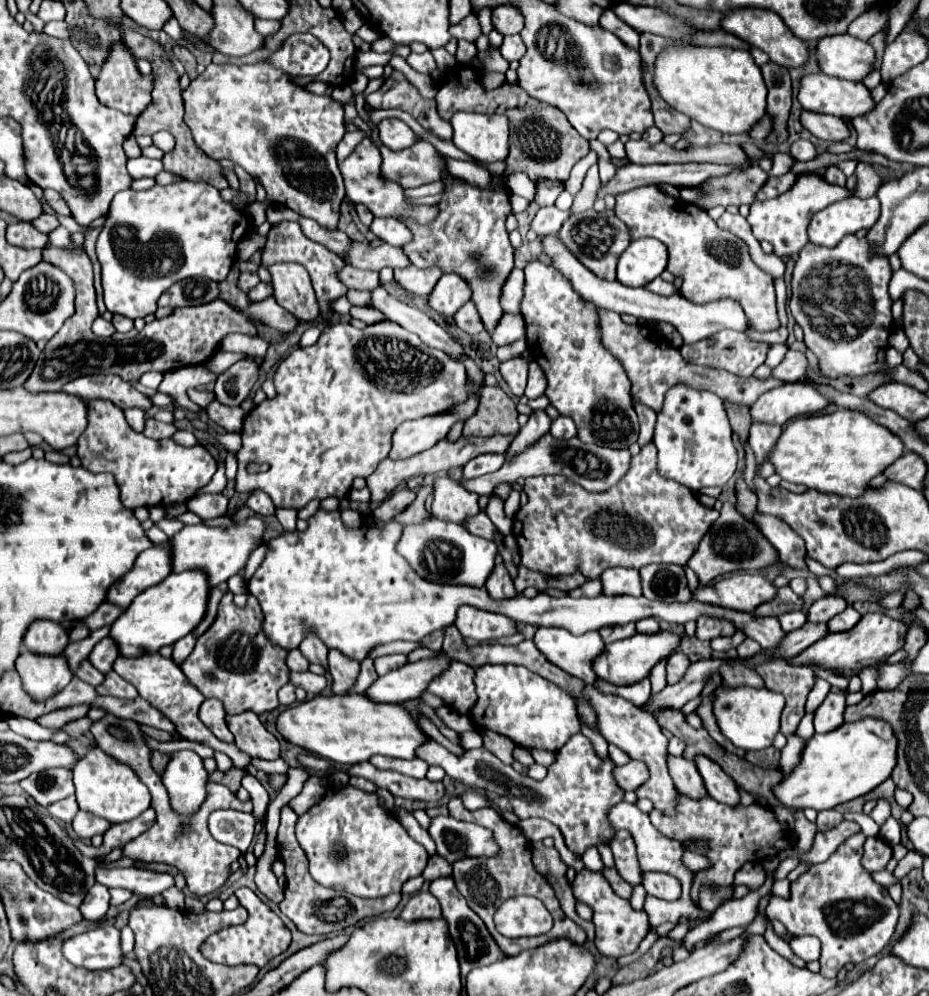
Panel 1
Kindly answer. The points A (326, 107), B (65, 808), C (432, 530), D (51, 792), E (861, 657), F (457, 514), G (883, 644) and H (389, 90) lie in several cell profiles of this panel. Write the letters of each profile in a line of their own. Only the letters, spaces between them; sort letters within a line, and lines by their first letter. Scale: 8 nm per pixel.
A
B
C
D
E G
F
H

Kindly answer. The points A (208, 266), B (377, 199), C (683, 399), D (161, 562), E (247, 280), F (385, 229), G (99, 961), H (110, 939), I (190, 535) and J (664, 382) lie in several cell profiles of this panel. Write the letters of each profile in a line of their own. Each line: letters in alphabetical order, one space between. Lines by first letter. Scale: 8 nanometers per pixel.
A
B
C
D
E
F
G H
I
J

